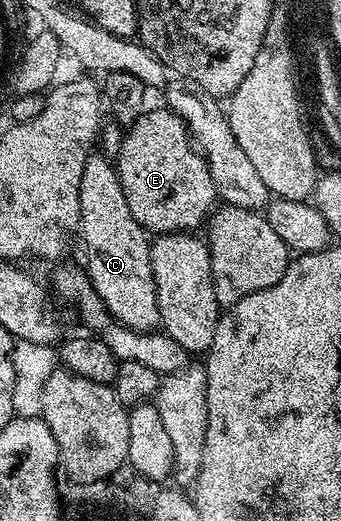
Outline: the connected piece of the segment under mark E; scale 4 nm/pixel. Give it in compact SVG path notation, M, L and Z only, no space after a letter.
M145 109L144 113L138 116L138 120L134 120L131 126L127 127L122 140L122 150L114 159L114 165L122 184L122 192L126 196L126 204L130 204L134 220L138 220L138 224L149 235L199 231L199 226L201 229L207 223L208 215L217 205L217 192L206 158L193 145L188 124L170 109Z

